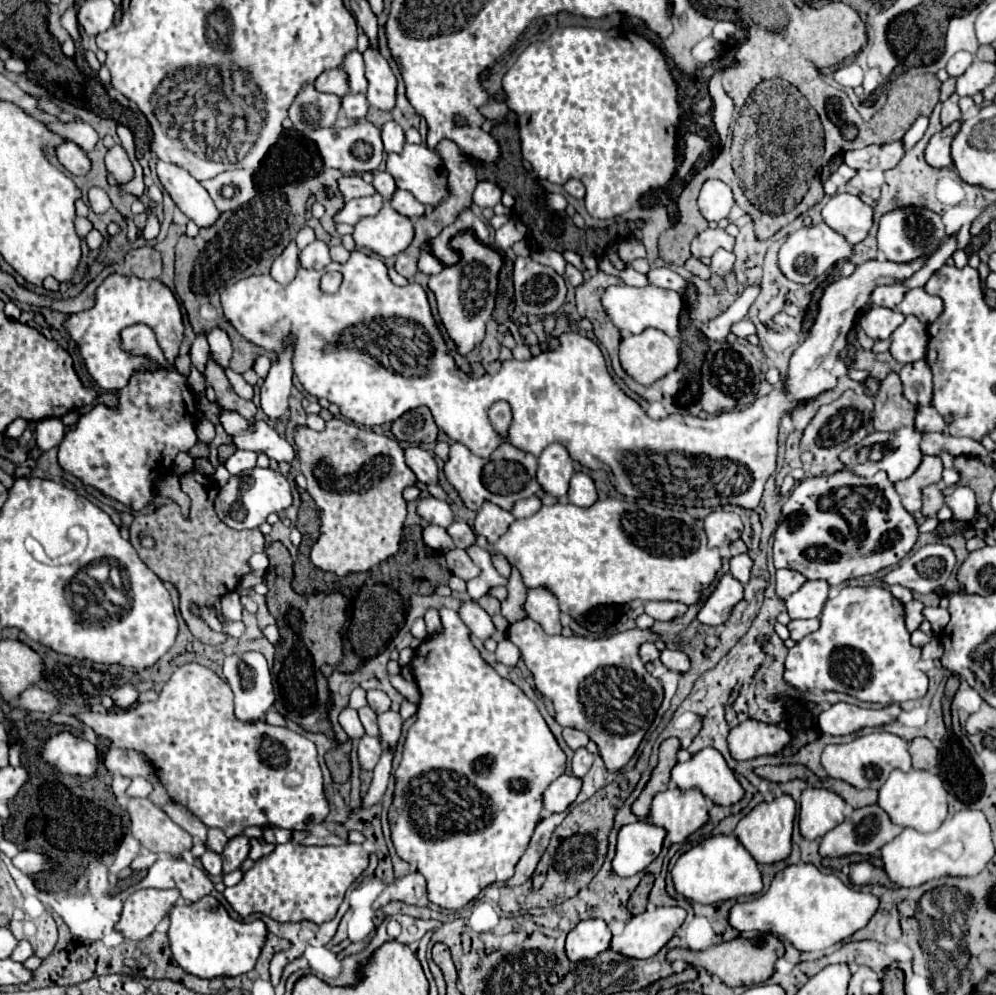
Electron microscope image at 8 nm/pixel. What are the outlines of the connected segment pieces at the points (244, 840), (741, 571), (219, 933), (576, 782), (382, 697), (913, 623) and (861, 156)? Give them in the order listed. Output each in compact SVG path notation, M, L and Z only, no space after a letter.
M238 835L238 837L230 839L226 849L222 851L222 873L226 875L230 871L236 871L242 865L242 861L248 857L248 851L250 851L248 837Z
M742 553L742 555L734 555L730 559L730 575L736 577L740 583L748 583L750 579L750 569L752 569L752 559Z
M202 897L202 901L196 901L192 905L174 905L168 917L168 939L174 959L186 973L192 973L202 979L236 977L254 969L268 933L262 919L232 919L214 897Z
M560 775L544 793L544 809L552 813L560 813L568 809L570 803L578 797L582 787L582 779L574 775Z
M368 691L368 705L380 715L390 709L390 697L384 691Z
M912 599L910 603L906 603L906 629L910 633L916 631L920 627L920 623L924 621L922 609L924 609L924 603L918 601L918 599Z
M902 141L882 143L882 145L868 145L856 151L848 151L844 155L844 163L856 171L860 169L894 169L898 161L904 157L904 145Z

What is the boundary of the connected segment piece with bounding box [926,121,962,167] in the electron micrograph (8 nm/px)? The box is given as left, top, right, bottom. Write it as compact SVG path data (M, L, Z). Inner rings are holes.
M954 121L952 125L944 127L940 133L936 133L926 149L926 161L932 167L950 167L952 165L952 157L950 157L950 145L954 135L958 133L962 121Z

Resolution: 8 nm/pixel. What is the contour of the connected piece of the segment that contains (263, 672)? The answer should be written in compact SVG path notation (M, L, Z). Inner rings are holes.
M246 651L240 655L230 655L224 659L224 679L228 681L230 689L234 691L234 701L236 701L236 717L242 721L256 721L266 715L266 711L272 707L276 695L274 695L274 685L270 677L268 663L262 653L258 651Z

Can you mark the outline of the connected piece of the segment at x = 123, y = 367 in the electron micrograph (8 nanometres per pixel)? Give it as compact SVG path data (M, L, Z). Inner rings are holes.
M112 273L104 279L102 285L96 287L94 297L96 297L94 307L68 315L64 321L64 327L66 327L68 335L76 341L90 377L102 389L118 391L128 385L128 381L134 373L158 369L158 365L154 361L150 361L148 357L132 355L122 349L120 331L130 325L146 323L154 331L156 341L162 347L166 361L174 365L180 343L184 339L184 321L182 321L182 311L176 301L176 295L170 287L166 287L160 279L140 279L134 275Z

